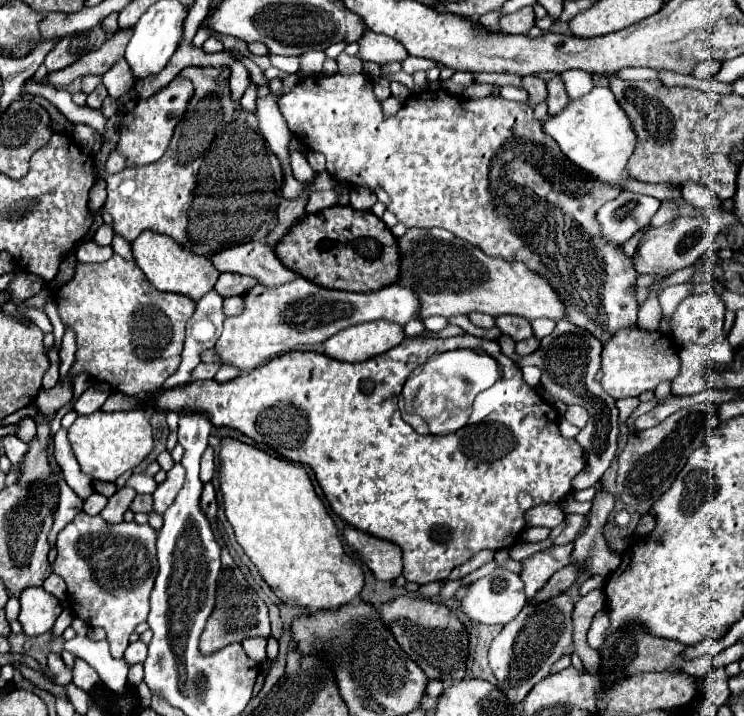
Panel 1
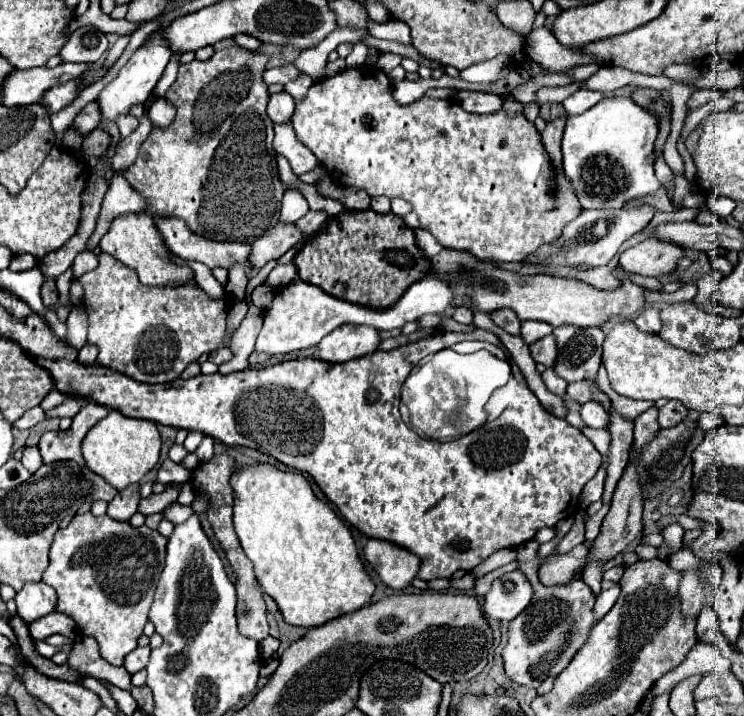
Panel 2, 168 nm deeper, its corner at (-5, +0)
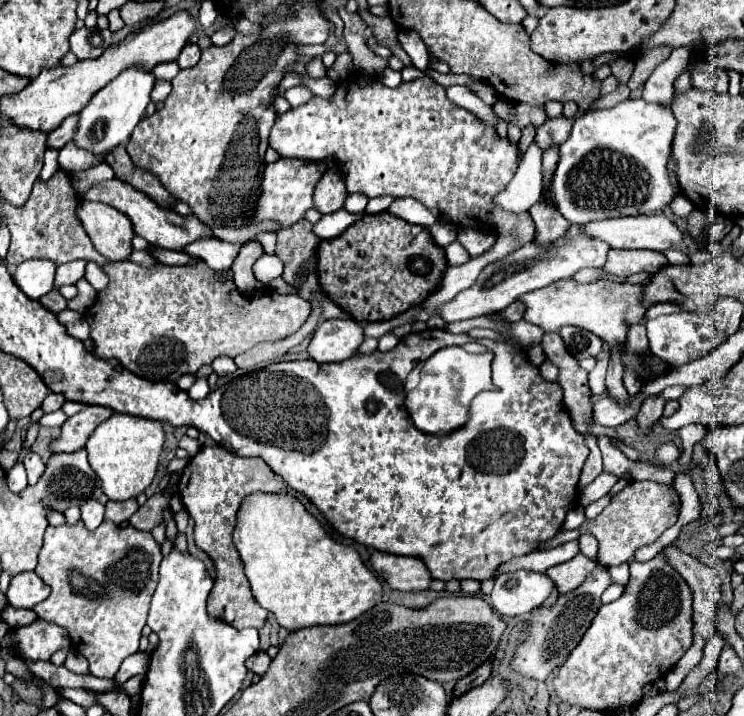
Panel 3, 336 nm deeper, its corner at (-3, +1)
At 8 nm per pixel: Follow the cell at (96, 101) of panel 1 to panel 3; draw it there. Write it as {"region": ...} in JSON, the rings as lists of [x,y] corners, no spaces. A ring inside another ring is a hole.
{"region":[[[72,115],[72,117],[68,117],[56,131],[52,131],[52,133],[48,133],[48,147],[54,147],[54,149],[60,149],[60,147],[64,147],[70,139],[72,139],[72,135],[74,135],[74,129],[76,129],[76,119],[78,119],[78,115]]]}

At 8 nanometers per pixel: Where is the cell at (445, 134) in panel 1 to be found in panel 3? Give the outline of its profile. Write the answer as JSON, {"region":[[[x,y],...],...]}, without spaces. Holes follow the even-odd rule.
{"region":[[[420,77],[410,83],[402,81],[394,89],[386,87],[382,81],[374,81],[360,89],[354,79],[346,79],[336,87],[334,101],[312,97],[308,103],[280,115],[270,133],[270,145],[280,157],[320,161],[336,155],[350,193],[364,193],[368,197],[414,197],[426,205],[438,221],[442,219],[450,225],[486,223],[494,227],[496,235],[508,231],[512,223],[520,223],[520,245],[532,241],[532,217],[528,213],[508,213],[496,207],[492,201],[516,173],[516,145],[500,139],[496,131],[486,127],[474,113],[448,101],[446,89],[434,83],[430,77]]]}

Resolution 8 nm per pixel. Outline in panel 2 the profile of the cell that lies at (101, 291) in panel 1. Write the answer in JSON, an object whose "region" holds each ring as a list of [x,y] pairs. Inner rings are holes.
{"region":[[[100,254],[100,264],[98,264],[98,268],[92,270],[92,272],[86,272],[84,276],[80,276],[80,284],[82,284],[82,288],[84,288],[84,298],[82,298],[82,302],[84,302],[84,310],[86,310],[86,314],[88,314],[88,324],[90,324],[90,328],[88,328],[88,342],[94,344],[94,346],[98,346],[98,350],[100,350],[100,354],[98,354],[98,364],[104,366],[104,368],[110,368],[110,370],[116,370],[116,372],[120,372],[120,374],[126,374],[126,376],[130,376],[130,378],[134,378],[134,380],[138,380],[138,382],[164,384],[164,382],[172,382],[172,380],[180,378],[182,370],[184,370],[190,362],[198,360],[202,354],[212,352],[212,350],[216,350],[216,348],[220,348],[220,346],[228,346],[226,314],[228,314],[228,310],[230,310],[230,304],[228,304],[228,308],[226,308],[226,300],[210,300],[210,298],[206,296],[206,292],[202,292],[202,288],[198,288],[198,284],[194,284],[194,282],[188,282],[188,284],[184,284],[184,286],[162,286],[162,288],[144,286],[144,284],[140,284],[140,280],[138,280],[134,268],[128,268],[126,264],[118,262],[118,260],[116,260],[114,256],[110,256],[110,254]]]}

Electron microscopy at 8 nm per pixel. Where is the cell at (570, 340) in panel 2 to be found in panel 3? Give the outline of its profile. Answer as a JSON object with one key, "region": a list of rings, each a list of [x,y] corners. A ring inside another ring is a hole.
{"region":[[[566,325],[558,333],[564,339],[570,355],[578,361],[586,357],[596,357],[602,351],[602,339],[596,337],[594,333],[588,333],[586,329]]]}

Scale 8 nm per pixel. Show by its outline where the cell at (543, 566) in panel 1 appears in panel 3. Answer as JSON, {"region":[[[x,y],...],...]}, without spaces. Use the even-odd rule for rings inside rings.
{"region":[[[578,553],[574,559],[550,567],[546,571],[546,575],[556,583],[558,591],[564,595],[564,593],[570,593],[576,587],[580,587],[584,583],[584,579],[592,573],[594,567],[596,567],[596,563],[592,559]]]}

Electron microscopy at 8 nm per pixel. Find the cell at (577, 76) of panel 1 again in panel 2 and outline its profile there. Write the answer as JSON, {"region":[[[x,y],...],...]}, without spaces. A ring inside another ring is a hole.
{"region":[[[582,88],[582,90],[574,92],[572,96],[568,96],[562,104],[564,104],[564,108],[566,108],[568,114],[582,114],[582,112],[586,112],[588,108],[592,108],[594,104],[598,104],[602,98],[604,98],[604,94]]]}

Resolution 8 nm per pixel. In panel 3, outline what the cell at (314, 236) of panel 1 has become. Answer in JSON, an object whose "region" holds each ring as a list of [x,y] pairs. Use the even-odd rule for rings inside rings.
{"region":[[[384,211],[378,215],[364,215],[340,237],[332,241],[322,241],[318,251],[318,271],[322,291],[354,321],[386,321],[402,315],[410,307],[424,303],[432,289],[436,289],[442,281],[442,275],[446,271],[446,255],[444,249],[434,243],[426,227],[410,225]]]}

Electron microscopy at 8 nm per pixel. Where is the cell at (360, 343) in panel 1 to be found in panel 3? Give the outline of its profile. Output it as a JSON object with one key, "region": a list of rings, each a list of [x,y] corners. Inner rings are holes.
{"region":[[[352,319],[324,321],[308,345],[308,353],[316,363],[332,363],[350,359],[364,341],[362,325]]]}

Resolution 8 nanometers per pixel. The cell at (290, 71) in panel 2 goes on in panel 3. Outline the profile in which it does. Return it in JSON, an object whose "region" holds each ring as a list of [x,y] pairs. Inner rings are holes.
{"region":[[[302,75],[304,79],[304,85],[314,93],[314,95],[320,95],[322,99],[330,99],[334,95],[334,89],[336,89],[336,83],[328,77],[322,77],[322,79],[312,79],[308,75]]]}

